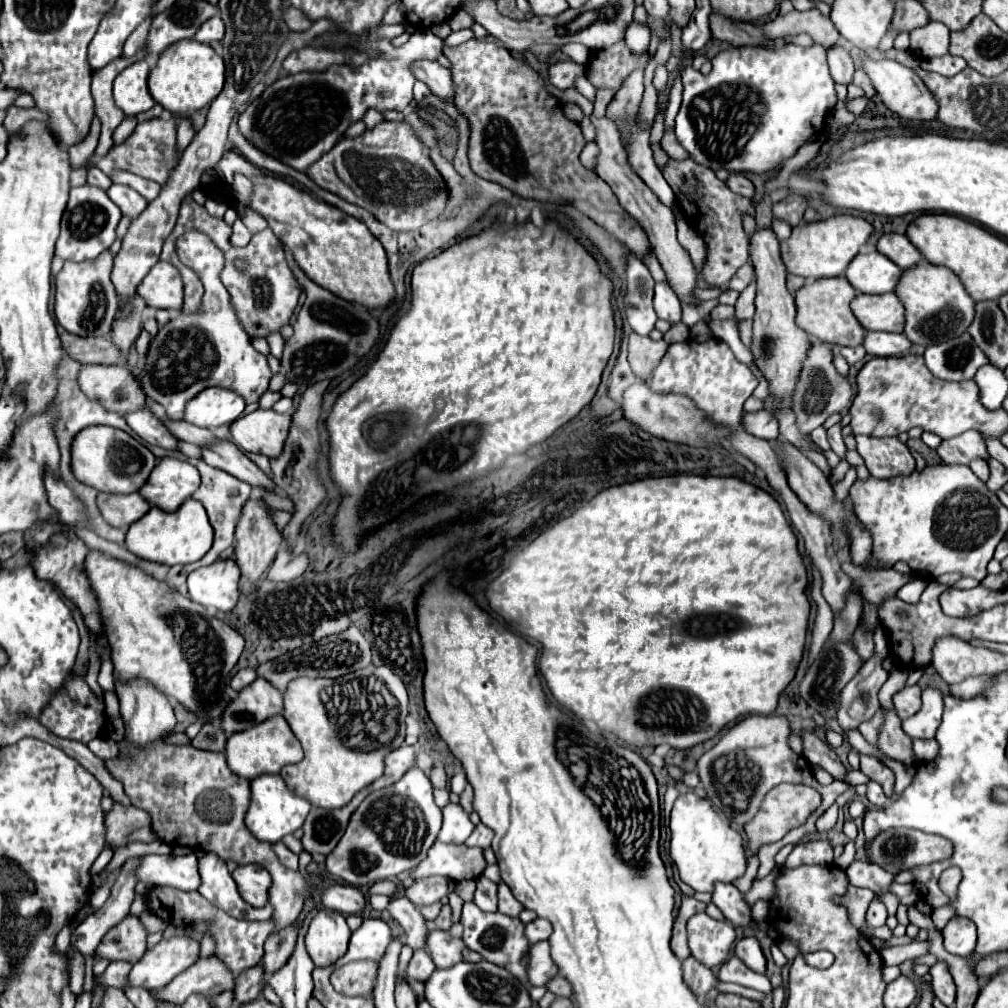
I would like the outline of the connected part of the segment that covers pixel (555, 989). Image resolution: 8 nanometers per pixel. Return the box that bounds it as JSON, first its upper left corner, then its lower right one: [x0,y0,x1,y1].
[547,976,573,996]

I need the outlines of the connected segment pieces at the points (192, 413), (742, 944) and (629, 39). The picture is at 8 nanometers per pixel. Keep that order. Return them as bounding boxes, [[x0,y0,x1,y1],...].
[[183,388,245,428],[733,936,765,974],[625,20,649,52]]

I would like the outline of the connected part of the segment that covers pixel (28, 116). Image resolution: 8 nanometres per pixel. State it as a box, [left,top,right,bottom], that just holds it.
[3,106,47,136]

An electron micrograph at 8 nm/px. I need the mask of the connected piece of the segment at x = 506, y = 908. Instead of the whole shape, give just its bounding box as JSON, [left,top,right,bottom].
[499,882,523,916]

